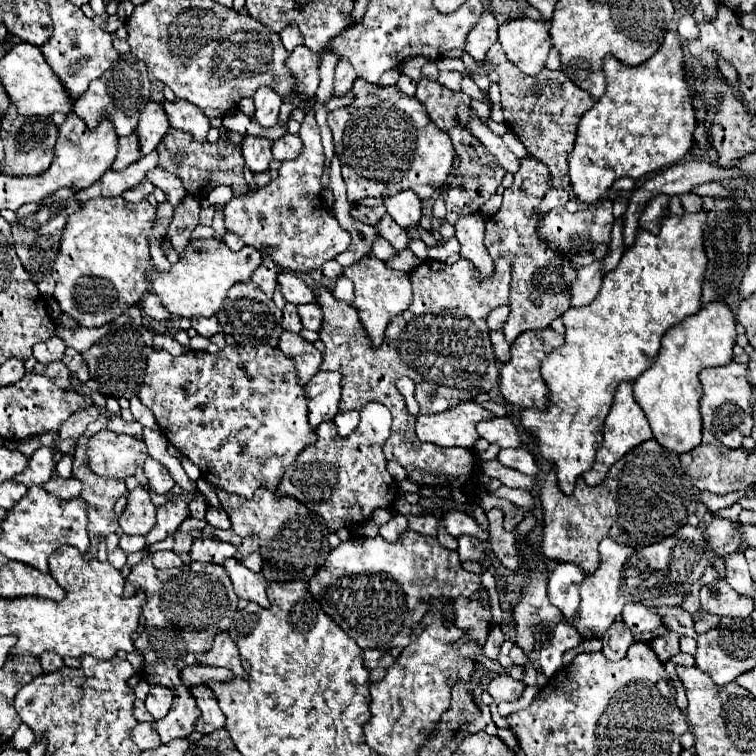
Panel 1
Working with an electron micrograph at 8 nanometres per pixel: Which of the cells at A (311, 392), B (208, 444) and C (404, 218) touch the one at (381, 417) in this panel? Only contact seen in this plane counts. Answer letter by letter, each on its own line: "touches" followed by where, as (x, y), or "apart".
A: touches (323, 422)
B: touches (296, 458)
C: apart

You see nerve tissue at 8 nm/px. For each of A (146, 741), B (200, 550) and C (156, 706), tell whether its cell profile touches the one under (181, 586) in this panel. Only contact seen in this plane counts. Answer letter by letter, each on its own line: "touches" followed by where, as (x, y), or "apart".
A: touches (157, 733)
B: touches (207, 562)
C: touches (172, 698)

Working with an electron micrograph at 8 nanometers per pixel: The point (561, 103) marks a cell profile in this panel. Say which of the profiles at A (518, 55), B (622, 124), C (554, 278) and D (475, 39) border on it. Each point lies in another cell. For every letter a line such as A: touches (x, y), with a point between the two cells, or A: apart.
A: touches (515, 64)
B: touches (576, 135)
C: touches (542, 162)
D: touches (488, 51)

